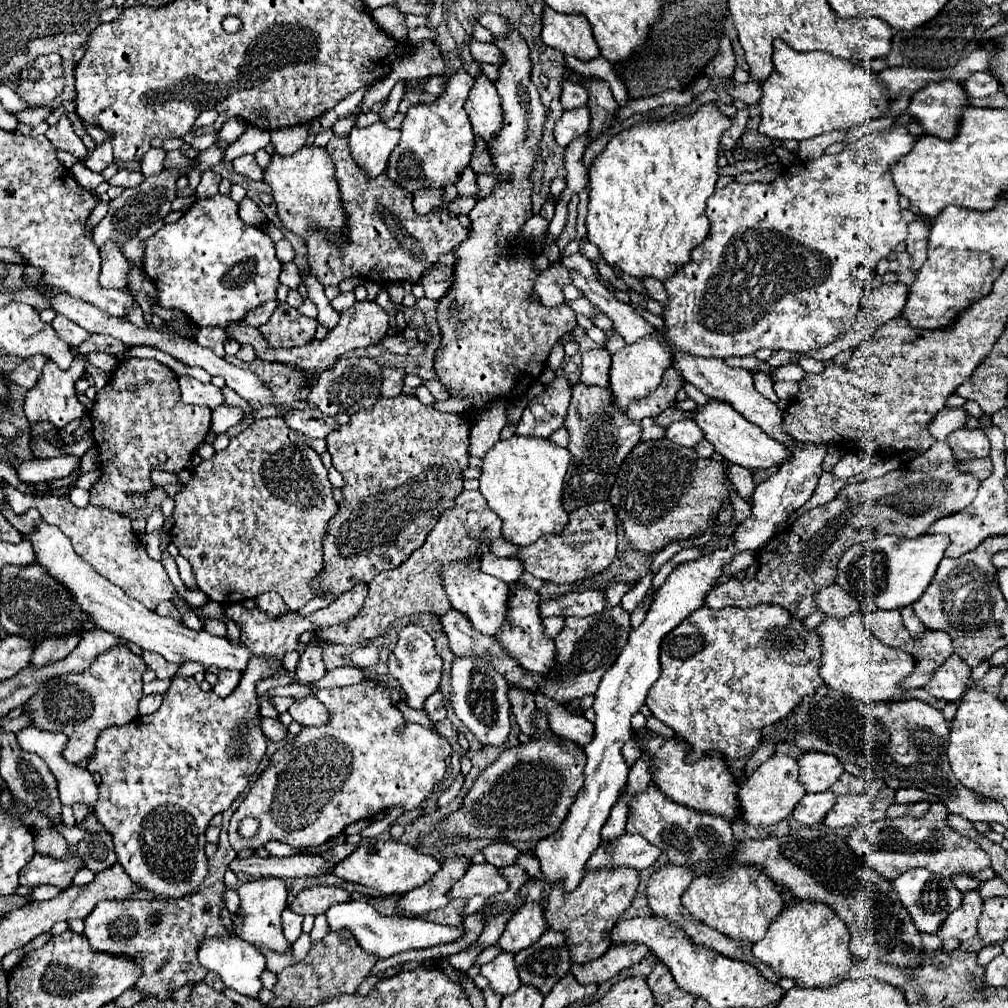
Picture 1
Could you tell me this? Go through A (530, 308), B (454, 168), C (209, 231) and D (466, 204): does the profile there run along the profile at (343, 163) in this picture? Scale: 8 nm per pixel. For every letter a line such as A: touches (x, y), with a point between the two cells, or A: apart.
A: touches (463, 240)
B: touches (396, 184)
C: apart
D: touches (450, 213)

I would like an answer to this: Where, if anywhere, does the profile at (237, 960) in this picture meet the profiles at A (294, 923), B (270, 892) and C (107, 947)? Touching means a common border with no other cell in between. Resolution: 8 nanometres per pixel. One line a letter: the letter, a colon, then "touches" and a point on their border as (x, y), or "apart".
A: apart
B: touches (245, 940)
C: touches (200, 945)

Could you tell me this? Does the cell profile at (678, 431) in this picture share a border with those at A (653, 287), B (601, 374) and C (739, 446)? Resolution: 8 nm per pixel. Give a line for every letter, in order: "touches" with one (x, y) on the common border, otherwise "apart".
A: apart
B: apart
C: touches (699, 427)

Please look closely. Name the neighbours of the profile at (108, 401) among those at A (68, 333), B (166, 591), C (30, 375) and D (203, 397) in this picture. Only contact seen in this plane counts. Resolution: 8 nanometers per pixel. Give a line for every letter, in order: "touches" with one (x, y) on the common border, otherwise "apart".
A: apart
B: touches (109, 509)
C: apart
D: touches (189, 403)

